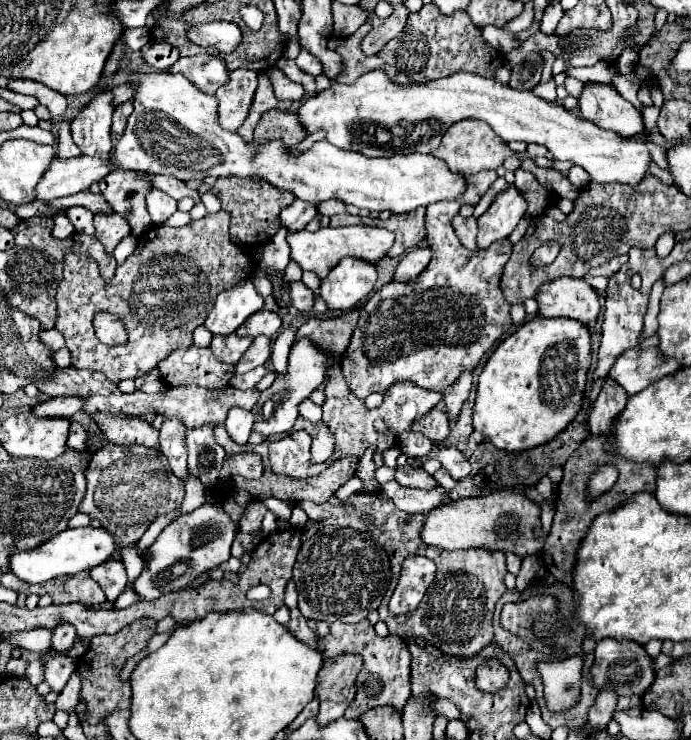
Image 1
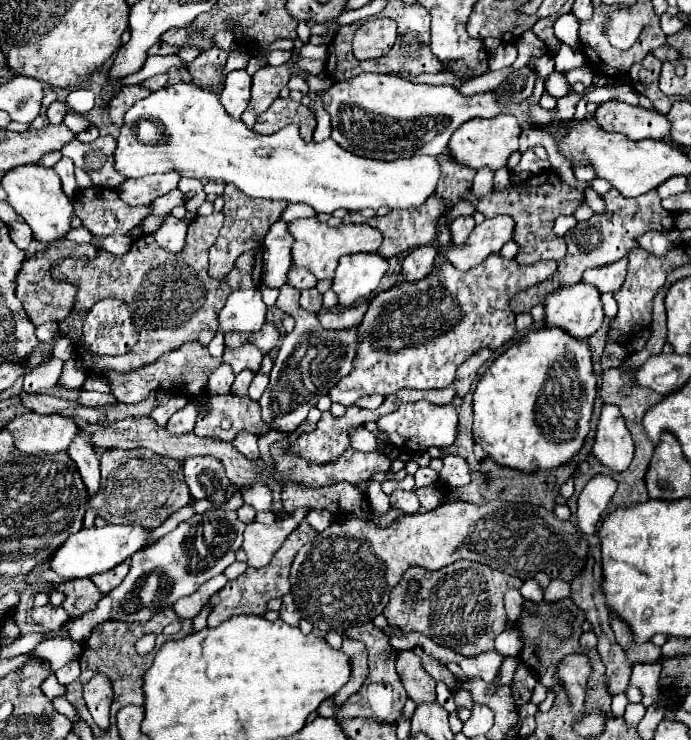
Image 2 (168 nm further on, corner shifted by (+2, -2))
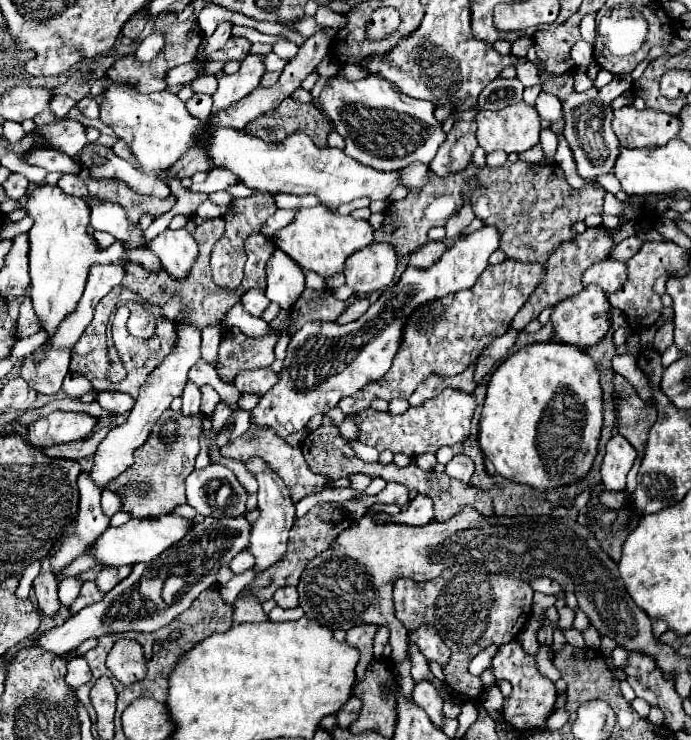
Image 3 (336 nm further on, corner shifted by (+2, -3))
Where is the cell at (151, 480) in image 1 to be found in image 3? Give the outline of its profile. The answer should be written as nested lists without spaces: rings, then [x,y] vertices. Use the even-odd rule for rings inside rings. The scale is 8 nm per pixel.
[[[166,410],[157,421],[149,436],[149,440],[135,452],[135,464],[111,482],[109,490],[121,494],[123,510],[133,514],[133,518],[155,518],[163,514],[171,514],[171,510],[179,504],[185,504],[185,478],[193,472],[195,458],[199,454],[199,436],[201,436],[201,414],[185,418],[181,412]],[[175,418],[179,424],[179,436],[171,450],[161,444],[159,430],[169,420]]]

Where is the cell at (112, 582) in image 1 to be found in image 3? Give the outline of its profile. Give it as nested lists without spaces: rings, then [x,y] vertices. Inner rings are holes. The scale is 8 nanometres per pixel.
[[[105,566],[99,574],[97,574],[97,580],[95,580],[95,584],[97,584],[97,588],[101,590],[101,592],[109,592],[113,586],[117,586],[123,578],[127,578],[129,574],[131,574],[131,570],[133,570],[133,566],[119,566],[119,568],[113,568],[113,566]]]

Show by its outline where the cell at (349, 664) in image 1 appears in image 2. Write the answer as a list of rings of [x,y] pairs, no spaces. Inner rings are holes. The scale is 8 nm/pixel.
[[[345,639],[341,645],[341,653],[349,655],[349,663],[351,663],[351,677],[347,681],[347,685],[343,689],[339,689],[339,693],[333,695],[335,705],[343,705],[343,701],[347,701],[347,697],[351,697],[357,689],[361,689],[365,677],[367,677],[367,649],[363,643],[353,641],[353,639]]]

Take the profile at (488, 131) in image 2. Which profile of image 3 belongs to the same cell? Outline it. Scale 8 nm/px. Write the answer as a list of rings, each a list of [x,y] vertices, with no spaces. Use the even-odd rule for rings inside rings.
[[[523,100],[517,104],[511,104],[499,112],[489,112],[489,110],[481,110],[475,118],[477,122],[477,140],[479,146],[485,148],[485,152],[493,152],[493,150],[505,150],[507,154],[511,152],[523,152],[533,148],[535,144],[539,144],[539,132],[541,132],[541,116],[535,110],[535,106],[525,104]]]

